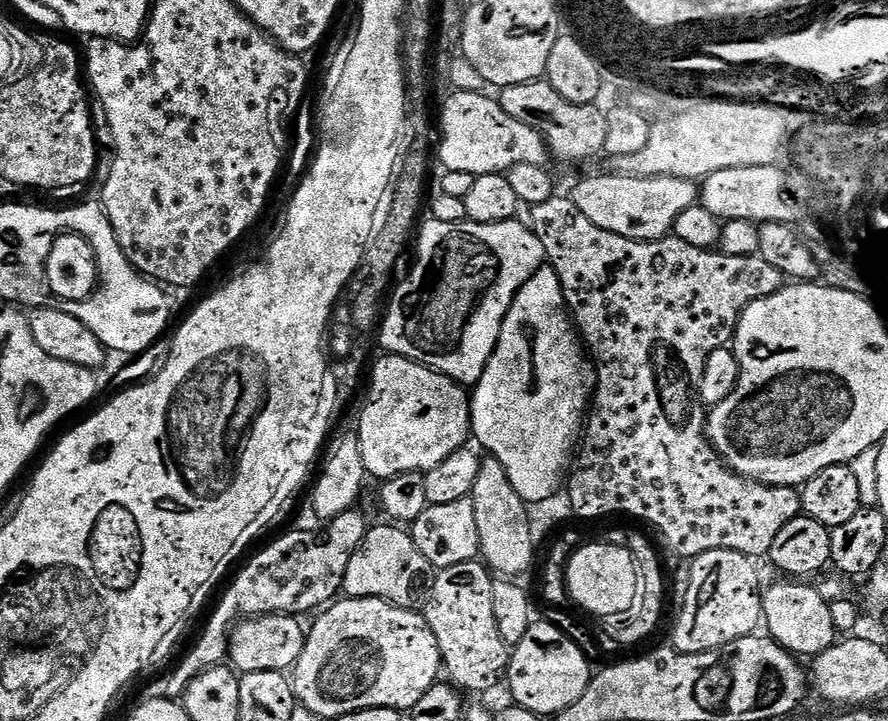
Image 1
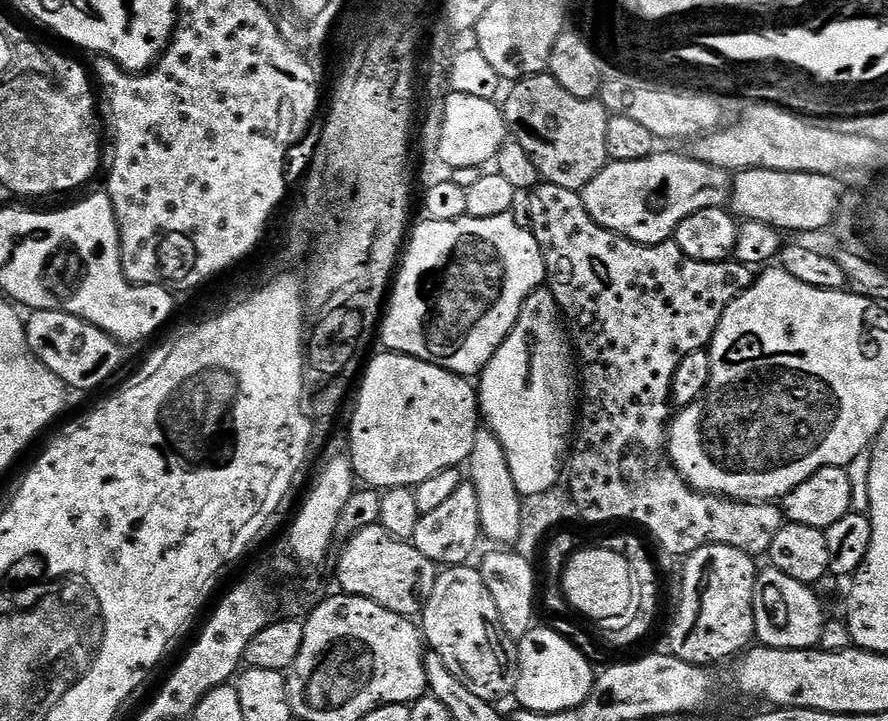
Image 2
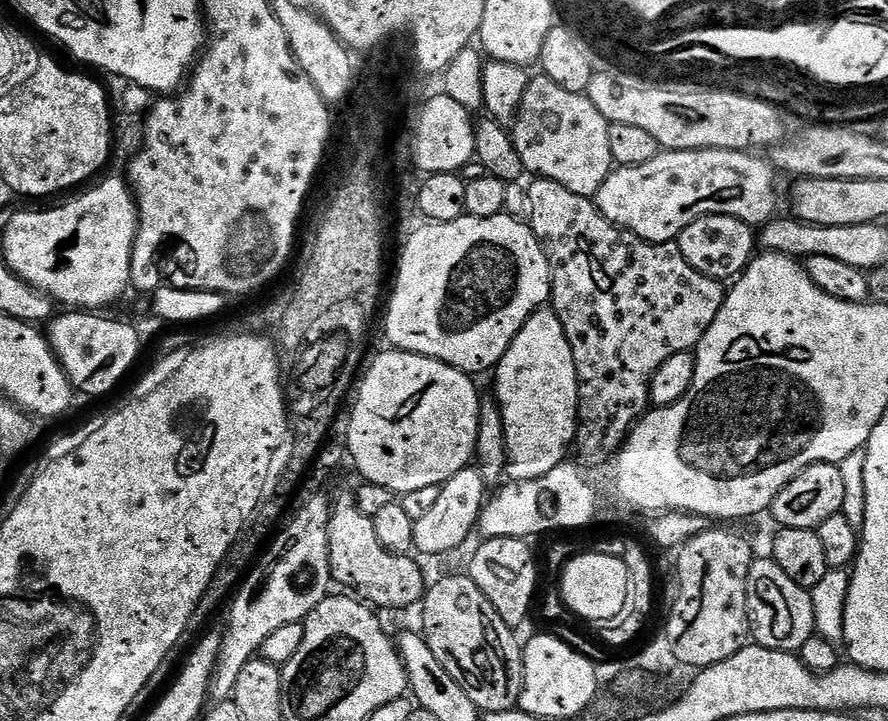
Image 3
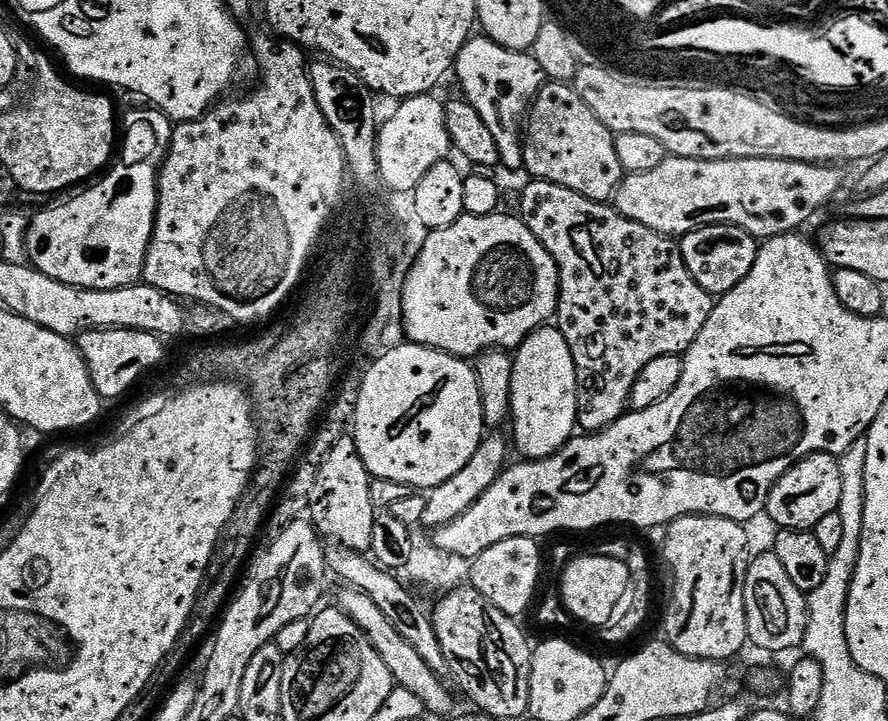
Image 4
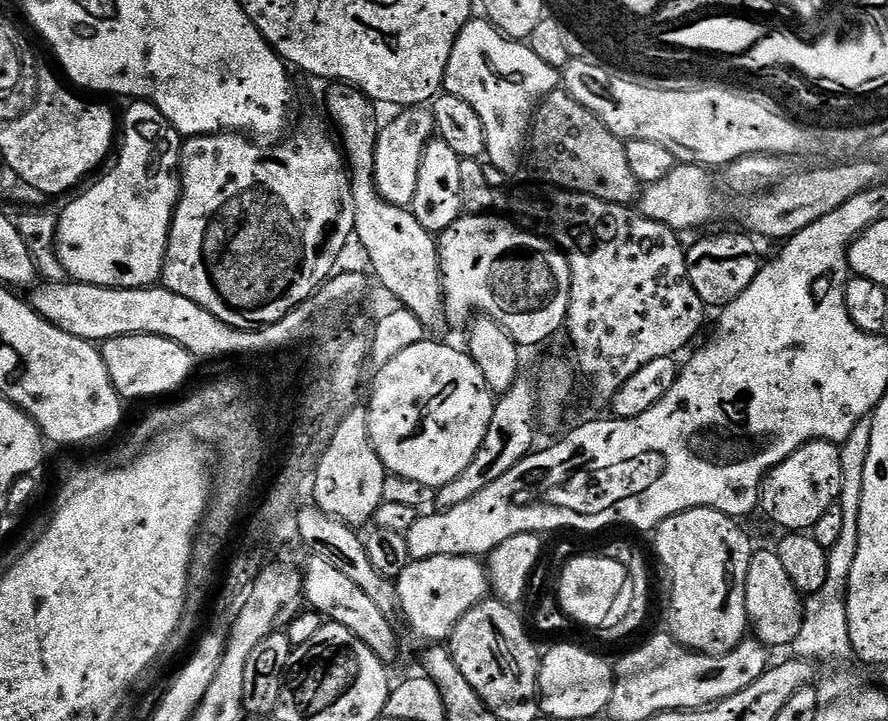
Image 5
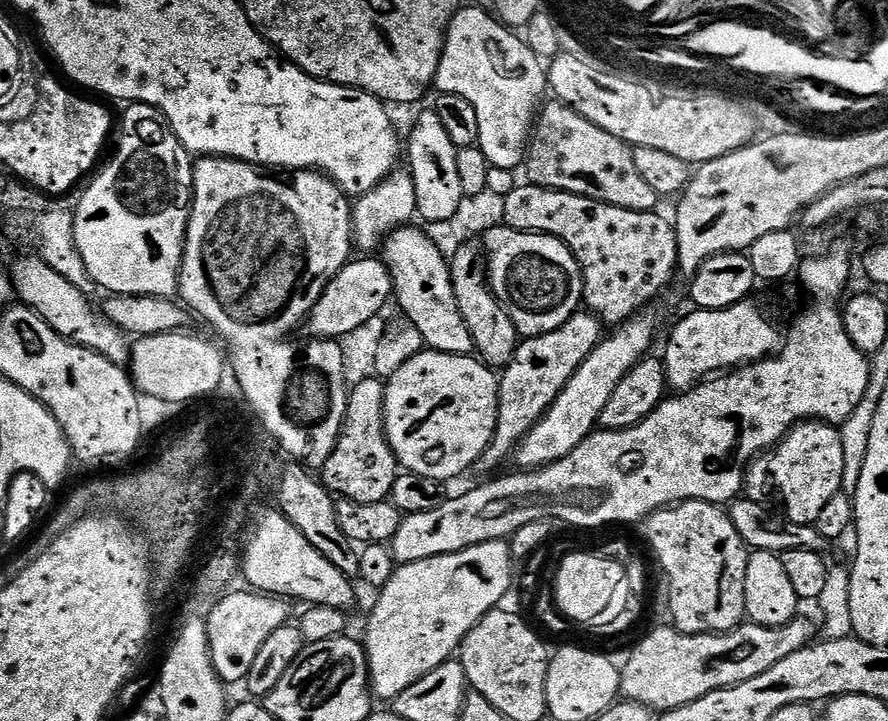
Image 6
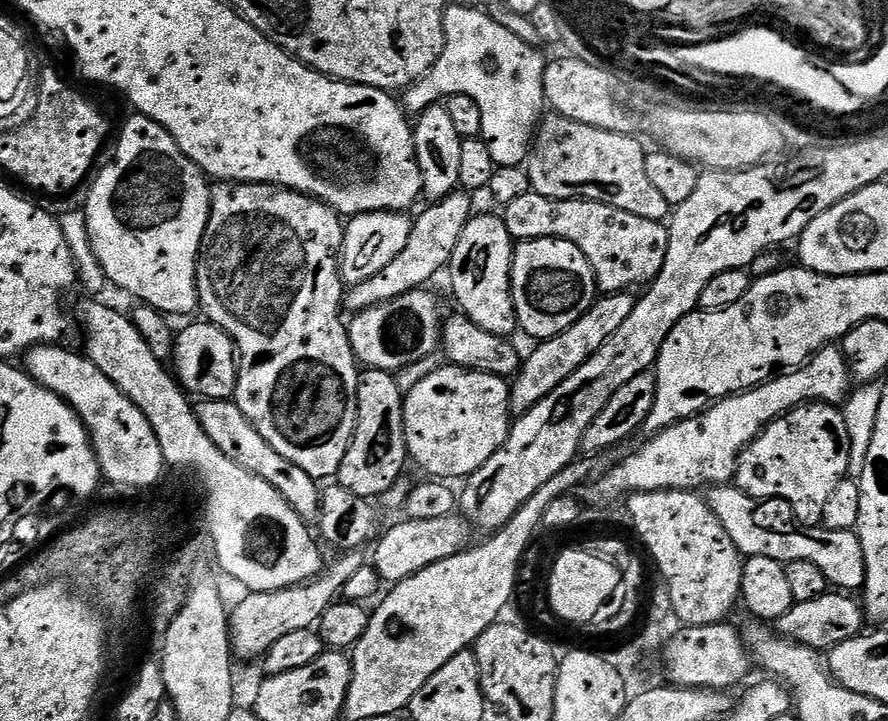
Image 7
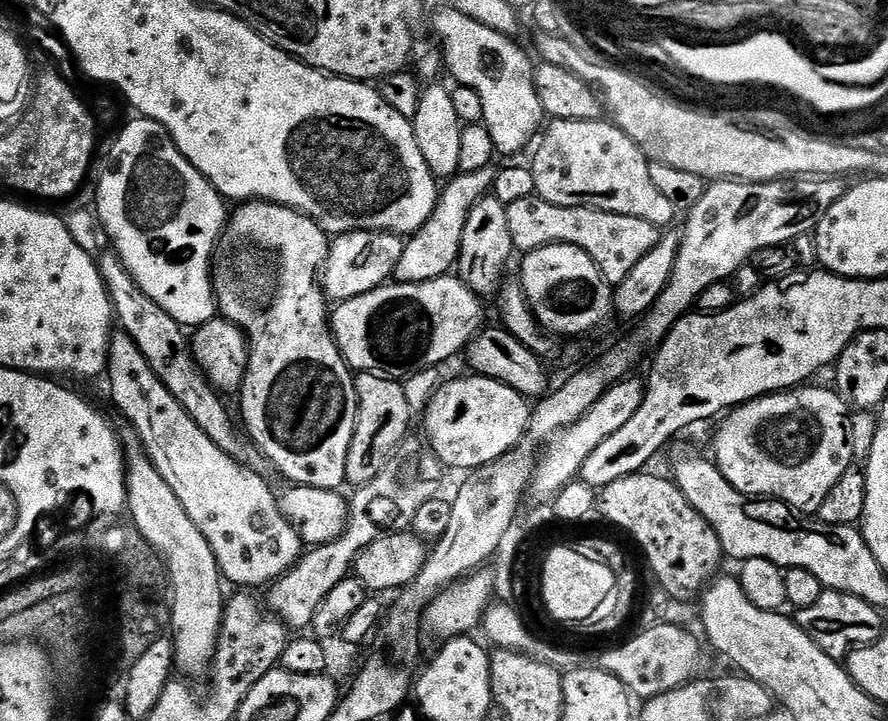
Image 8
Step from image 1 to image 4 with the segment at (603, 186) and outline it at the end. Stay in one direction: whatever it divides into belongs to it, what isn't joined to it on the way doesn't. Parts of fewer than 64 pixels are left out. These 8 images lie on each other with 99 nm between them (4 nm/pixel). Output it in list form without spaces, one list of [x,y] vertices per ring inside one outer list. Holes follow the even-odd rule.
[[[669,155],[662,166],[646,170],[646,174],[625,175],[616,187],[614,207],[626,218],[642,222],[650,230],[664,236],[682,238],[696,228],[711,224],[736,224],[751,236],[767,238],[796,232],[823,204],[828,204],[840,192],[844,176],[839,167],[830,164],[807,164],[793,160],[770,158],[738,158],[737,160],[699,160]]]

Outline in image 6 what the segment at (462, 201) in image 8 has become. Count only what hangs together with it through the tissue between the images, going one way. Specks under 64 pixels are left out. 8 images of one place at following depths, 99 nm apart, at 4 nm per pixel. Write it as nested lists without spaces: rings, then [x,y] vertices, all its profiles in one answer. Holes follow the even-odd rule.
[[[380,258],[349,259],[344,269],[326,286],[322,298],[314,306],[311,316],[306,321],[309,337],[320,342],[336,342],[358,326],[363,326],[370,318],[381,315],[388,300],[393,299],[392,276],[388,273],[388,265]]]

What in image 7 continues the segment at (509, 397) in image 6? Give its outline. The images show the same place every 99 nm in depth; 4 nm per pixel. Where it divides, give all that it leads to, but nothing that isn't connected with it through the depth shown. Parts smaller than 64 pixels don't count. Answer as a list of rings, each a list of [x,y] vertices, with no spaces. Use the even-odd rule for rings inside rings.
[[[631,291],[605,295],[597,299],[592,308],[586,310],[578,322],[574,322],[574,326],[562,330],[562,334],[551,336],[549,340],[539,341],[535,345],[536,349],[523,357],[520,369],[511,381],[511,411],[516,414],[526,413],[535,404],[542,402],[550,390],[558,390],[558,386],[562,386],[562,382],[566,382],[566,378],[570,378],[570,374],[587,362],[608,341],[610,334],[614,334],[614,330],[618,330],[618,326],[630,318],[630,310],[634,310],[637,301],[637,297],[632,295]]]

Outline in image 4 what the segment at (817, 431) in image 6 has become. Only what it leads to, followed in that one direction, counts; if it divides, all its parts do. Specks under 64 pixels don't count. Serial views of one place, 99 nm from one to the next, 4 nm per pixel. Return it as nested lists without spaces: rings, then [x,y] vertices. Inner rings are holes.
[[[815,452],[799,460],[793,468],[786,470],[786,474],[782,474],[782,478],[778,478],[768,495],[766,516],[776,523],[777,529],[815,530],[826,514],[838,511],[841,498],[842,470],[839,459],[829,452]]]

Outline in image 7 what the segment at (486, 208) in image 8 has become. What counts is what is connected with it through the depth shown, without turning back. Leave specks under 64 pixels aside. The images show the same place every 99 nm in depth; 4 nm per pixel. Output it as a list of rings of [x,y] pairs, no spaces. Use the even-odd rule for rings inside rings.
[[[476,214],[468,221],[466,230],[462,230],[462,238],[458,242],[458,246],[454,246],[454,254],[450,258],[446,269],[448,284],[452,287],[452,296],[456,299],[456,304],[460,307],[457,309],[459,309],[462,315],[470,318],[470,322],[474,322],[474,326],[478,326],[490,334],[505,338],[511,337],[511,332],[517,331],[518,328],[516,307],[512,301],[513,247],[512,235],[506,230],[503,219],[499,215],[480,216],[480,214]]]

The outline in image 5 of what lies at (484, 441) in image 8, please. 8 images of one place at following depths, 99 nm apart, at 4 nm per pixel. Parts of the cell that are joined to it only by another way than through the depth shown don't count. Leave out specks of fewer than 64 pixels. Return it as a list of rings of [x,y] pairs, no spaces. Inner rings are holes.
[[[425,338],[402,350],[376,373],[372,380],[372,397],[366,401],[366,407],[370,442],[385,469],[391,475],[410,478],[410,482],[422,482],[422,486],[435,489],[450,482],[450,478],[458,478],[458,474],[470,466],[470,458],[478,454],[478,446],[482,446],[482,438],[486,438],[494,414],[494,394],[486,386],[486,378],[482,378],[482,370],[478,370],[472,357],[463,347],[451,348]]]

